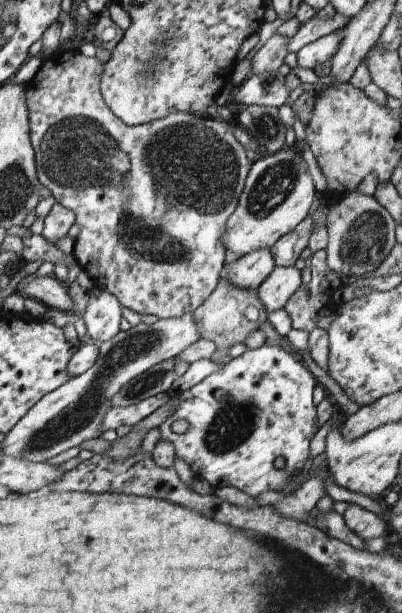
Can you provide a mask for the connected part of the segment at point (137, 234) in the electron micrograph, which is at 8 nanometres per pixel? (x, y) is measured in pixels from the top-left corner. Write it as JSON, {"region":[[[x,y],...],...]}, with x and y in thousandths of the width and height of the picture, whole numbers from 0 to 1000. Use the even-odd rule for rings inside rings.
{"region":[[[154,78],[122,90],[72,132],[67,165],[77,191],[77,232],[87,248],[90,284],[104,305],[117,305],[142,330],[187,346],[189,365],[197,365],[201,374],[189,387],[182,414],[189,429],[229,449],[236,468],[274,475],[301,493],[303,501],[316,501],[336,511],[386,514],[396,520],[445,517],[453,511],[490,504],[522,485],[545,462],[562,432],[565,411],[552,387],[565,359],[590,341],[627,264],[609,253],[607,237],[600,237],[580,219],[585,204],[565,201],[542,189],[440,183],[343,206],[308,202],[259,166],[249,147],[249,126],[256,117],[259,106],[246,103],[239,93],[211,93],[194,80]]]}

